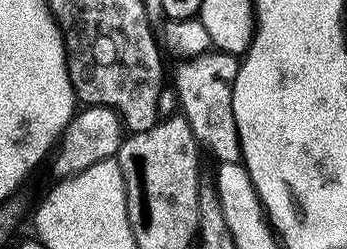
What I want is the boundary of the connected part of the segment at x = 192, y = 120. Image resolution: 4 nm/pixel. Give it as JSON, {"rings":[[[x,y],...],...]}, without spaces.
{"rings":[[[210,51],[205,55],[201,55],[198,58],[191,58],[183,60],[182,65],[178,66],[174,73],[173,86],[178,94],[179,106],[181,107],[183,116],[185,116],[191,125],[191,129],[194,131],[196,141],[201,144],[201,146],[208,150],[210,149],[213,155],[218,159],[217,162],[226,165],[238,165],[241,164],[243,157],[241,155],[241,137],[238,135],[237,120],[234,118],[234,107],[233,107],[233,91],[236,86],[237,77],[240,74],[241,60],[235,55],[228,55],[219,51]]]}

